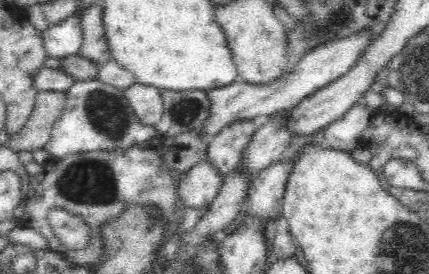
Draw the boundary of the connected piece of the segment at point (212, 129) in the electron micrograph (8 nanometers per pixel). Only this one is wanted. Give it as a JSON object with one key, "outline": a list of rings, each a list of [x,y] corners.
{"outline":[[[378,31],[353,33],[349,37],[337,39],[337,41],[331,41],[331,43],[325,43],[325,45],[319,45],[317,49],[307,53],[289,72],[283,72],[281,77],[277,77],[275,81],[255,84],[237,80],[225,87],[205,90],[205,96],[207,96],[210,102],[209,117],[203,125],[205,135],[213,137],[223,127],[227,127],[233,121],[239,121],[239,119],[269,116],[283,109],[291,110],[295,108],[304,98],[347,73],[375,32]]]}

